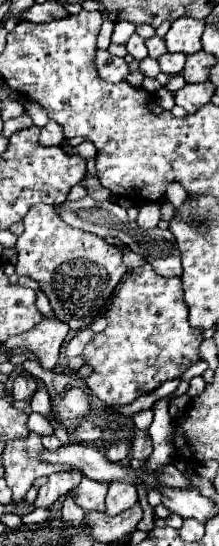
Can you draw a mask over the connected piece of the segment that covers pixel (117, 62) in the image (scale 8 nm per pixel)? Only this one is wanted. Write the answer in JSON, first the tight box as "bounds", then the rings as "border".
{"bounds":[97,50,129,82],"border":[[[109,50],[97,52],[97,72],[107,82],[123,82],[129,76],[129,64],[121,56],[113,56]]]}

